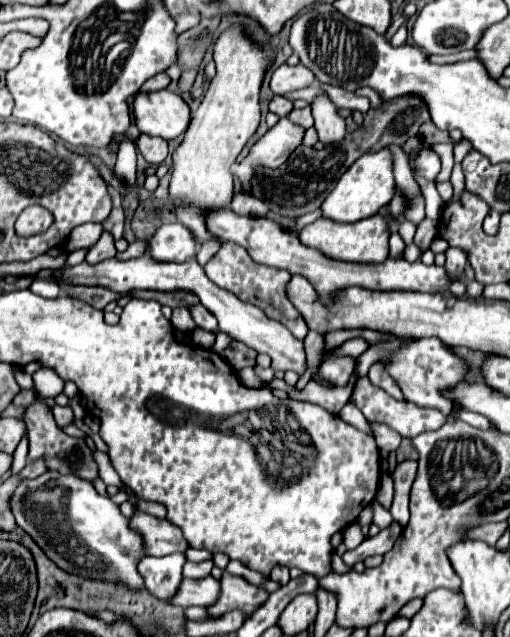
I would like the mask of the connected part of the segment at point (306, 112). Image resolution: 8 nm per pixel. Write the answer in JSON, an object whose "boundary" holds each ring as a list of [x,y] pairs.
{"boundary":[[[310,105],[302,109],[294,108],[287,118],[289,118],[291,122],[295,122],[295,124],[301,124],[301,126],[305,126],[305,128],[314,126],[314,119]]]}

